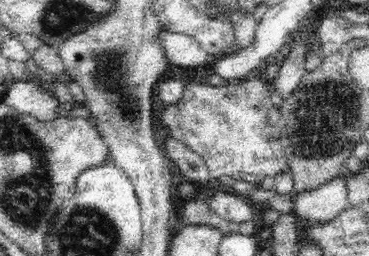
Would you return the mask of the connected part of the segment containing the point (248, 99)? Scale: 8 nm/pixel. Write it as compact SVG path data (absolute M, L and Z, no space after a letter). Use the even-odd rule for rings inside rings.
M257 72L241 84L229 86L189 82L177 104L165 104L161 124L175 140L183 142L205 160L211 178L233 176L235 180L259 186L267 176L275 178L279 172L291 174L281 146L281 130L267 124L271 108L271 80L263 72Z

